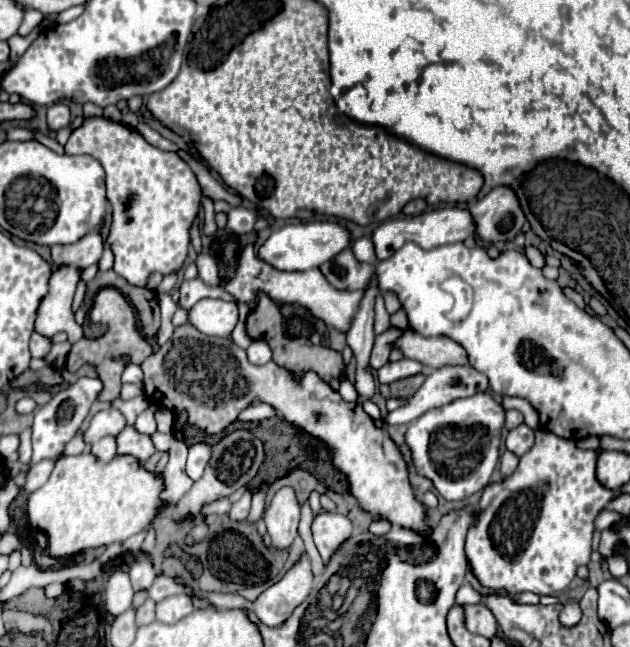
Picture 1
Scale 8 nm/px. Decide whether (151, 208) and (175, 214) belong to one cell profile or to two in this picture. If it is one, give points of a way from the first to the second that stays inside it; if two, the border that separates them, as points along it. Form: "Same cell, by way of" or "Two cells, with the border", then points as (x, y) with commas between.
Same cell, by way of (163, 217)

